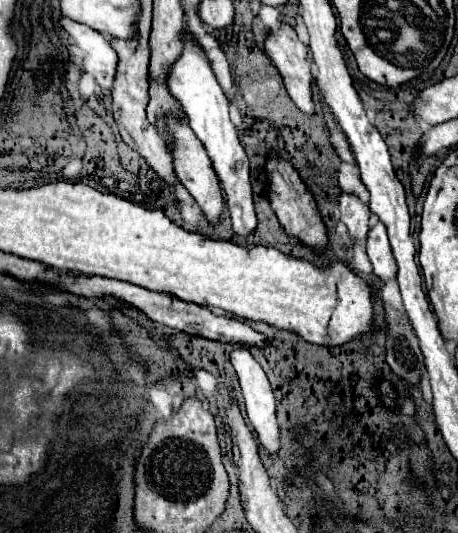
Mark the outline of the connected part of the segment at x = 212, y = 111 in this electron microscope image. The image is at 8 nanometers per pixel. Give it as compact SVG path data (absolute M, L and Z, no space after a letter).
M186 34L186 46L184 46L182 56L170 68L168 88L170 88L172 96L178 96L178 102L182 104L182 108L186 112L190 128L194 130L198 140L204 144L210 160L212 160L212 168L222 184L226 206L230 210L234 234L242 236L242 238L254 234L258 220L256 220L256 210L254 210L254 200L252 200L248 156L238 140L234 124L230 122L228 98L224 96L220 84L216 82L216 76L204 56L204 52L198 46L194 46L194 40L190 40L188 34Z

